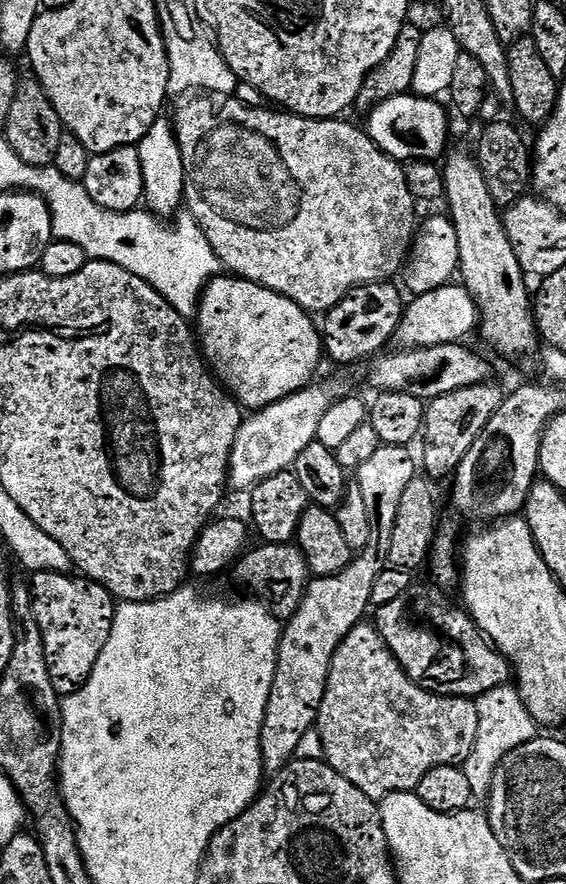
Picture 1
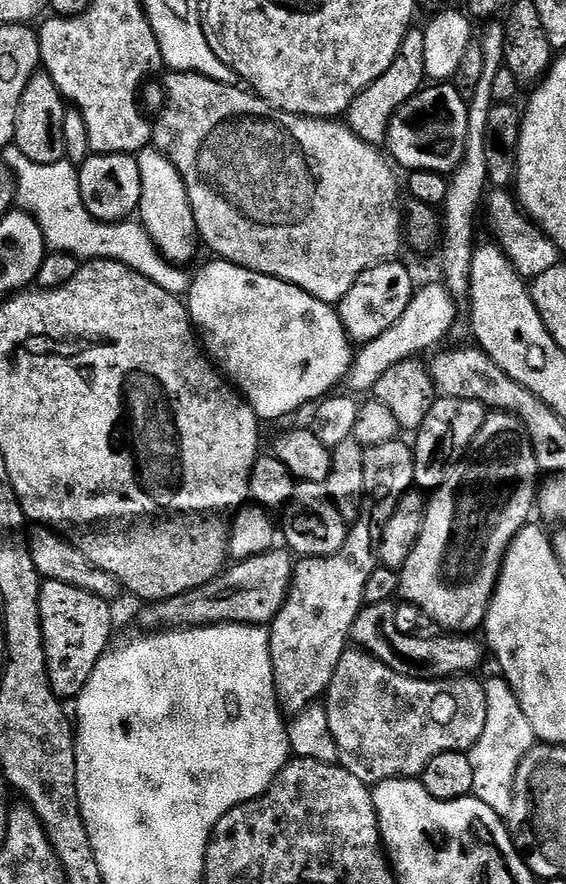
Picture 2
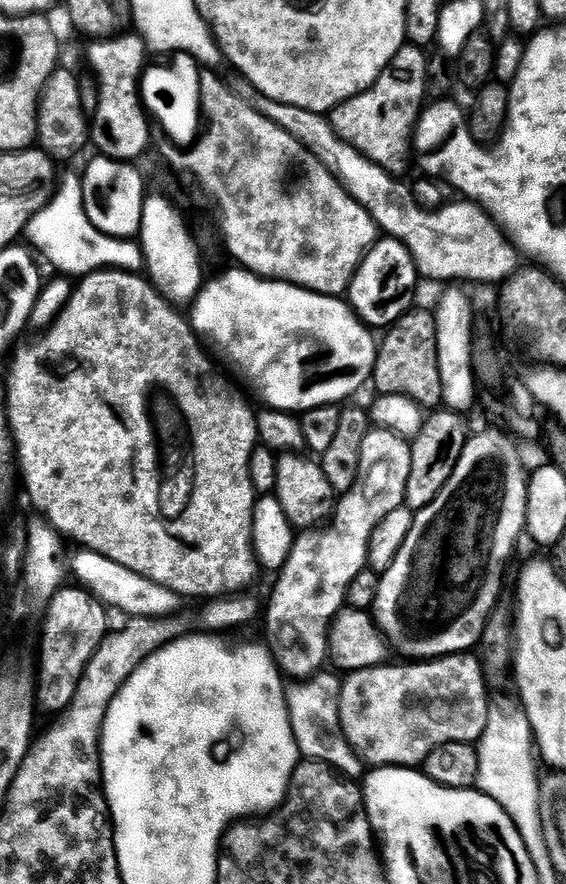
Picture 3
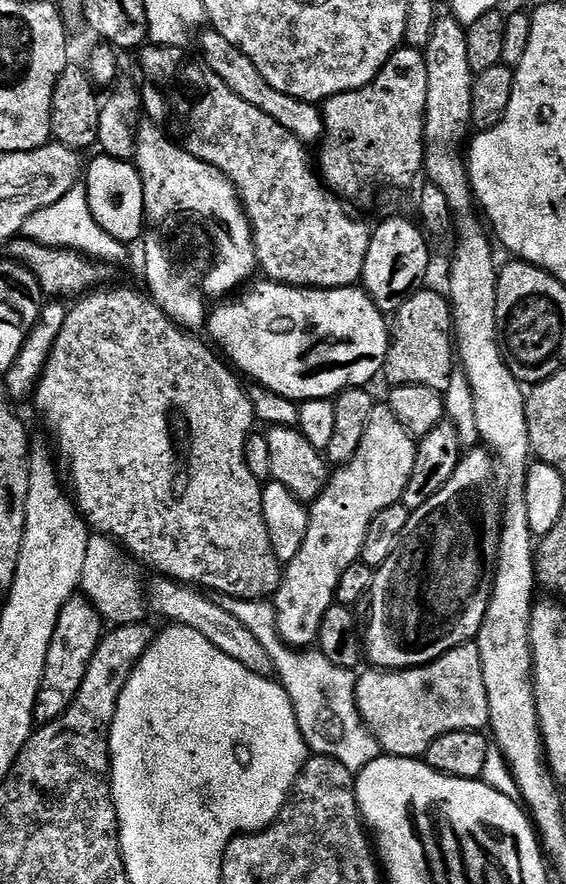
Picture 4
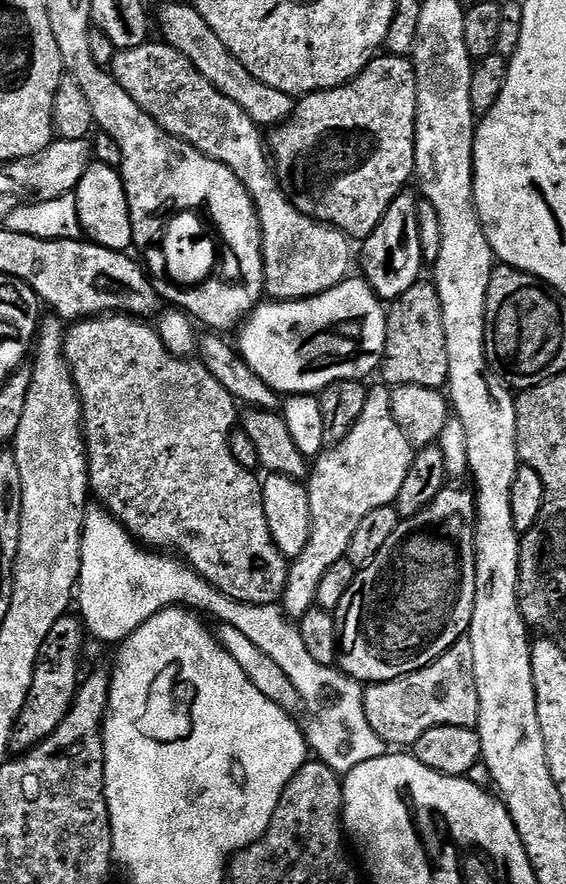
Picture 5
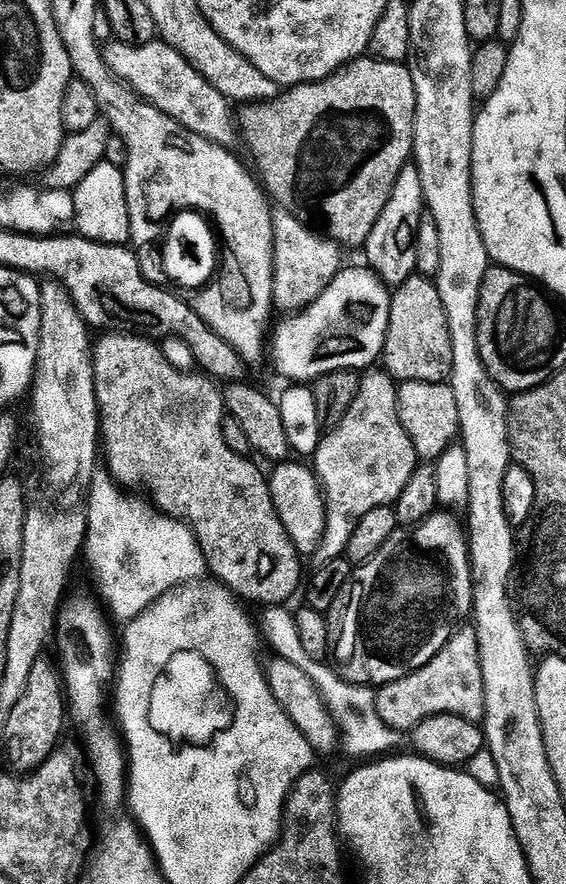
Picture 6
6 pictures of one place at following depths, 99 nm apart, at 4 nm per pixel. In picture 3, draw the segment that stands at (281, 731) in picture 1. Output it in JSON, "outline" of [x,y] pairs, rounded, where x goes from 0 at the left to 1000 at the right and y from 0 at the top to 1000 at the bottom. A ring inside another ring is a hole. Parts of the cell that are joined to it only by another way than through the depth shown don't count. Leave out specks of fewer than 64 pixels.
{"outline":[[[622,552],[599,562],[585,585],[583,594],[594,602],[548,600],[518,610],[516,621],[500,643],[493,644],[488,662],[481,665],[481,675],[470,679],[466,710],[473,714],[470,727],[488,755],[504,766],[518,765],[523,771],[537,771],[560,764],[581,750],[580,719],[587,716],[587,700],[610,687],[618,658],[633,654],[641,643],[650,641],[650,619],[654,604],[661,604],[661,588],[675,590],[671,579],[647,579],[640,574],[643,563],[633,561]]]}

